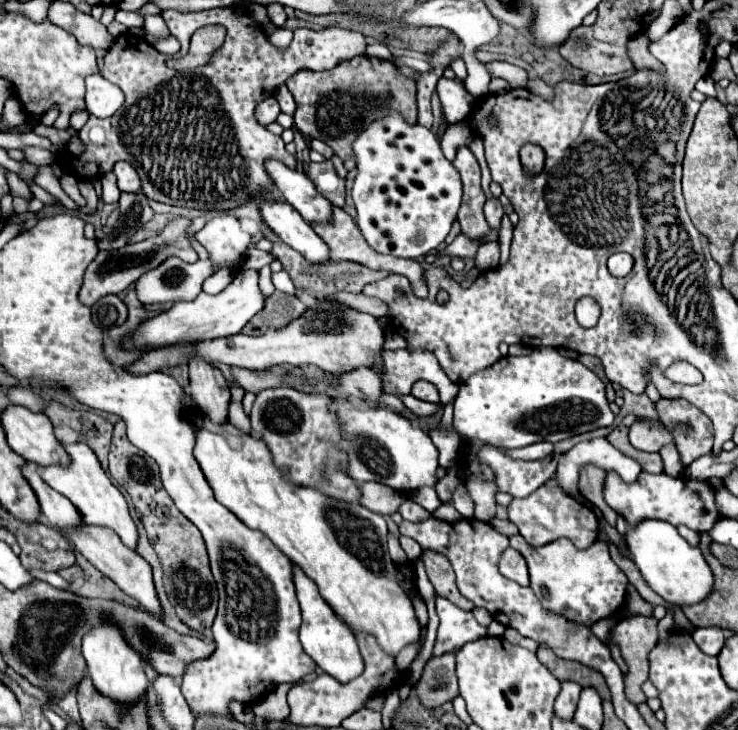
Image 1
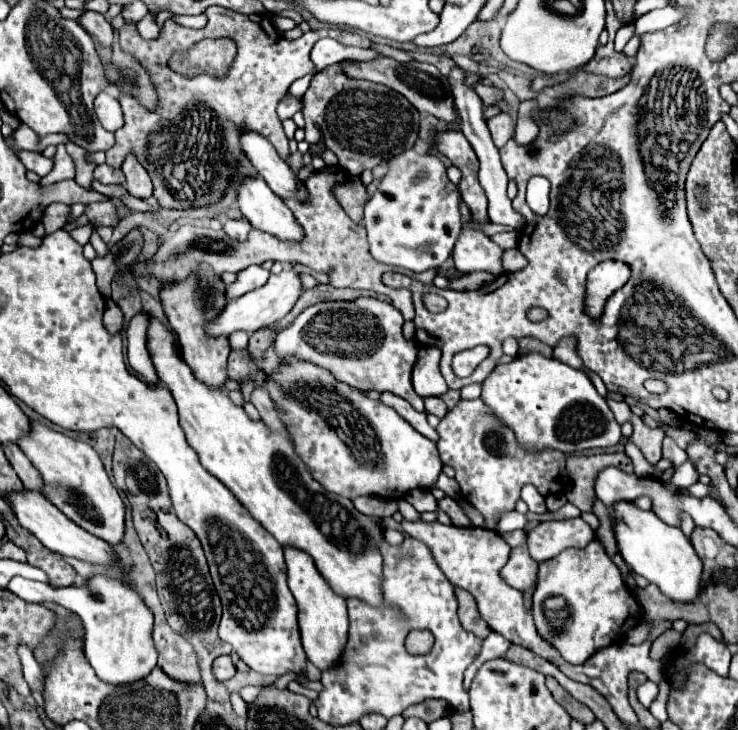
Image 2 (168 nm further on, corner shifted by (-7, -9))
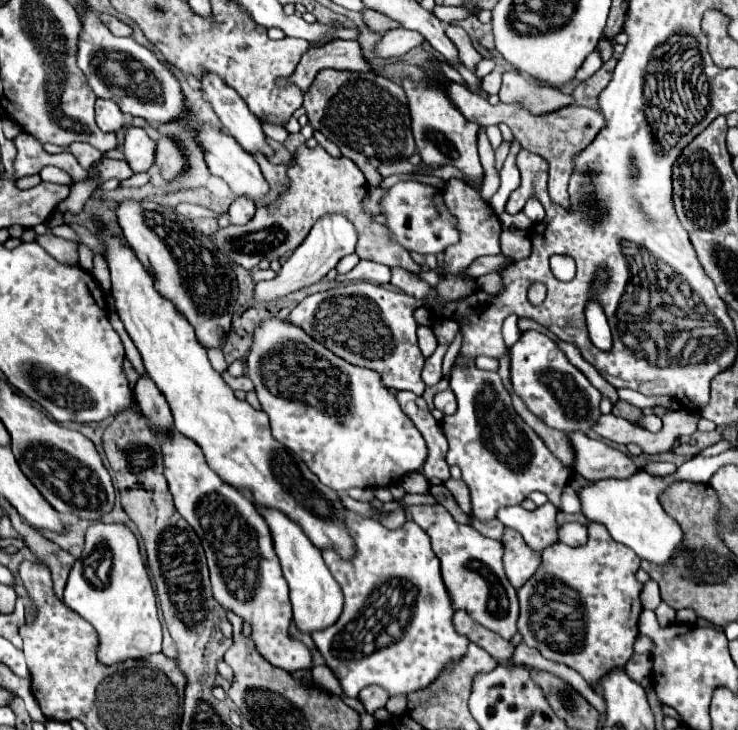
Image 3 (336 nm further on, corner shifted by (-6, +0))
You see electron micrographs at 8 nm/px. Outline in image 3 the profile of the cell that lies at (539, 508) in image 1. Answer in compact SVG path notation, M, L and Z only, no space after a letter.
M577 521L563 523L557 529L557 541L565 543L565 545L571 545L571 547L579 547L579 545L587 543L587 527L577 523Z

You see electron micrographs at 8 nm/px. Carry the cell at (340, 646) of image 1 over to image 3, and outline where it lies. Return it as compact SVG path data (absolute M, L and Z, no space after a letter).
M257 507L257 509L269 523L275 551L283 567L283 577L289 583L291 603L293 603L293 621L297 629L309 635L315 631L327 629L331 623L339 619L343 611L343 595L341 595L341 587L337 587L337 581L329 575L329 569L325 567L321 551L309 541L309 537L301 531L301 527L289 521L287 515L283 515L281 511L263 509L263 507Z

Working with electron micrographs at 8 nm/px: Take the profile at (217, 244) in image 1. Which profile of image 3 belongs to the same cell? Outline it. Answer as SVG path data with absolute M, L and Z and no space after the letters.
M237 197L237 199L231 203L227 215L229 215L229 221L231 221L233 225L245 225L249 219L253 219L255 209L257 209L257 205L255 205L251 199Z

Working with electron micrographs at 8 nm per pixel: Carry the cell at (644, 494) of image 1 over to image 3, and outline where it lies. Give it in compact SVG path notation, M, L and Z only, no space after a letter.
M569 435L571 445L575 449L575 471L589 479L589 481L601 481L601 479L627 479L635 475L639 469L619 449L613 449L605 445L603 441L591 439L587 435Z

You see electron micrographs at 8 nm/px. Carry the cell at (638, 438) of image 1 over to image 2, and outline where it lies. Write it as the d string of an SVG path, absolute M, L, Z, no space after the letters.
M606 398L606 402L608 402L610 410L614 410L616 420L618 420L618 410L624 410L626 420L630 420L630 422L634 424L634 432L632 432L632 436L628 438L628 442L636 444L636 446L642 450L644 458L646 458L650 464L658 464L658 460L662 458L662 438L664 438L664 430L660 430L660 428L648 428L636 414L630 412L630 408L628 408L626 402L616 402L616 400L610 400L610 398Z

